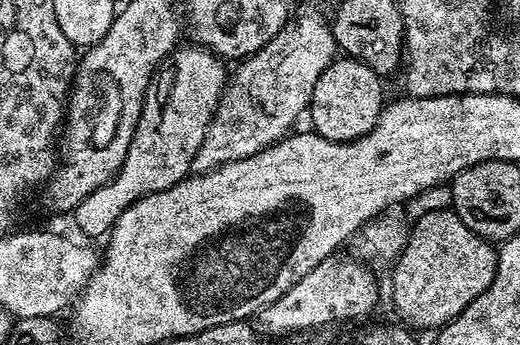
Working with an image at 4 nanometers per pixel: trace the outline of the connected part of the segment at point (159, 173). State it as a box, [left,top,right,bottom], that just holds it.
[71,74,222,239]

